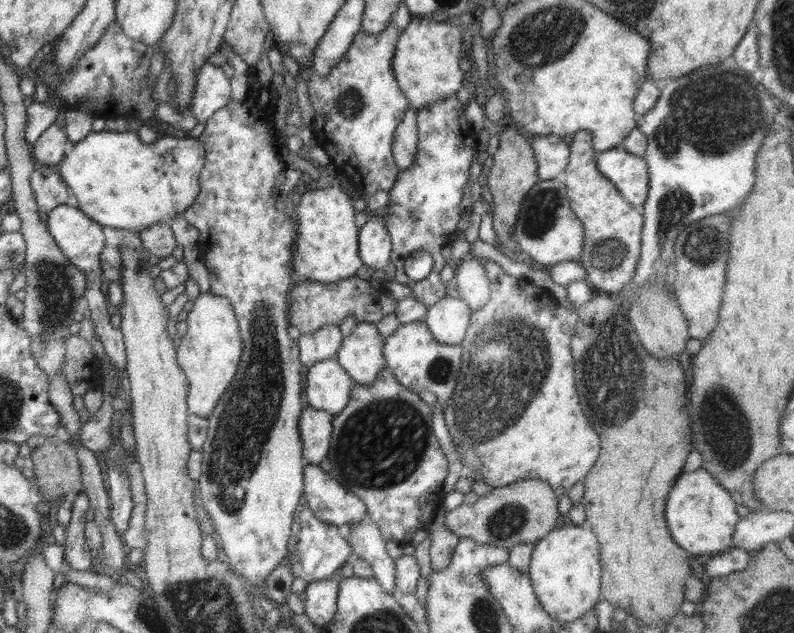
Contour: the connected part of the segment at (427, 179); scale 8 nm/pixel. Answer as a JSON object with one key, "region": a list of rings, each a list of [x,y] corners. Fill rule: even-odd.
{"region":[[[455,95],[443,99],[416,110],[418,146],[415,161],[409,169],[401,169],[397,174],[389,190],[388,215],[381,216],[392,243],[391,260],[396,266],[393,278],[400,284],[408,284],[411,297],[424,307],[433,306],[446,296],[440,271],[448,261],[440,250],[456,239],[456,226],[462,214],[462,188],[466,187],[477,146],[477,134],[464,117],[462,102]],[[415,250],[426,251],[433,258],[432,272],[422,280],[412,280],[404,270],[404,259]]]}

